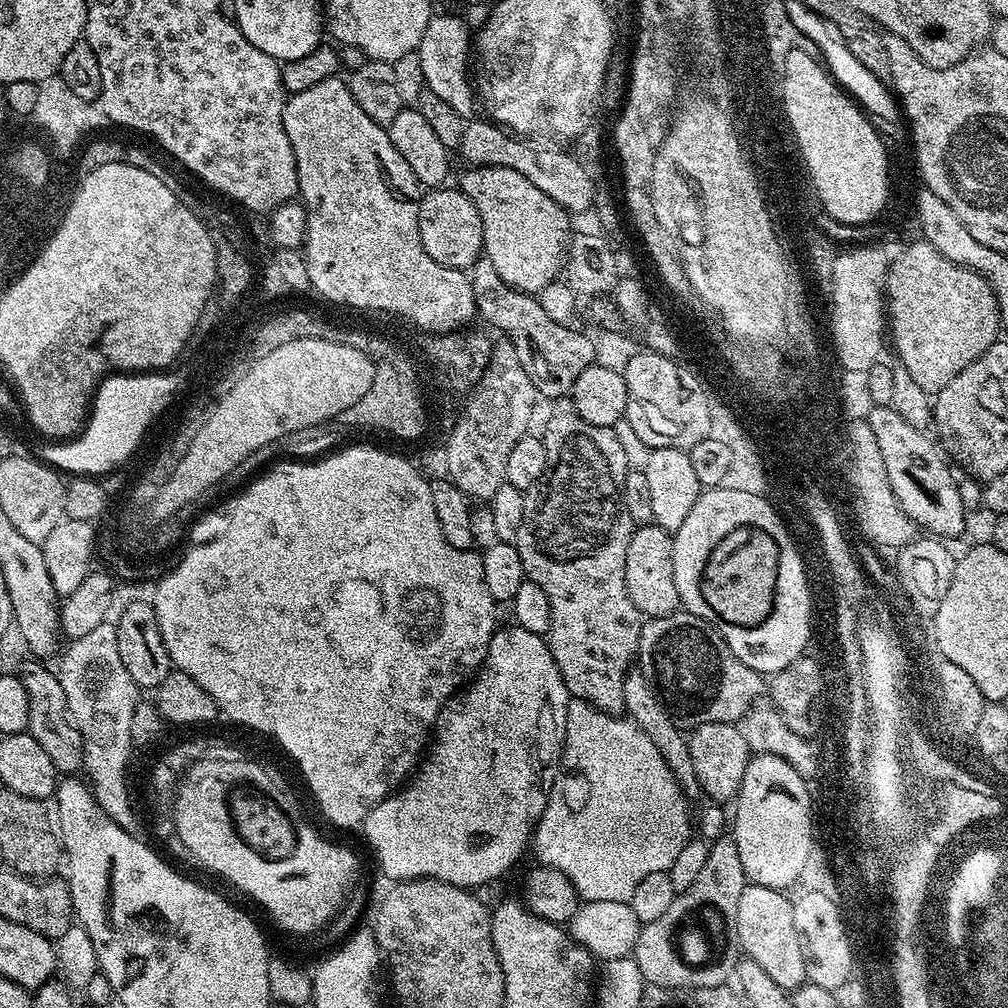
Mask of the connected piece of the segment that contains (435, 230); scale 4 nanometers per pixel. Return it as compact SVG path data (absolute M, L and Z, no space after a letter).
M429 187L421 195L418 206L418 234L422 238L426 254L430 254L434 262L438 262L443 268L471 270L484 251L482 218L466 193L460 191L459 187L448 187Z

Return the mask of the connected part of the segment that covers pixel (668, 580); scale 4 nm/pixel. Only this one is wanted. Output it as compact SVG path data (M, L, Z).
M654 522L639 525L630 538L630 546L626 546L626 590L644 618L668 616L681 607L678 586L674 586L672 536Z

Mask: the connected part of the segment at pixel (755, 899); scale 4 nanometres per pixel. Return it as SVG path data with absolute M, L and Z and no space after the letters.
M749 883L738 898L738 934L744 956L754 958L774 982L785 990L795 990L808 980L806 962L802 958L802 946L798 942L798 930L794 930L792 900L779 888L767 888Z

